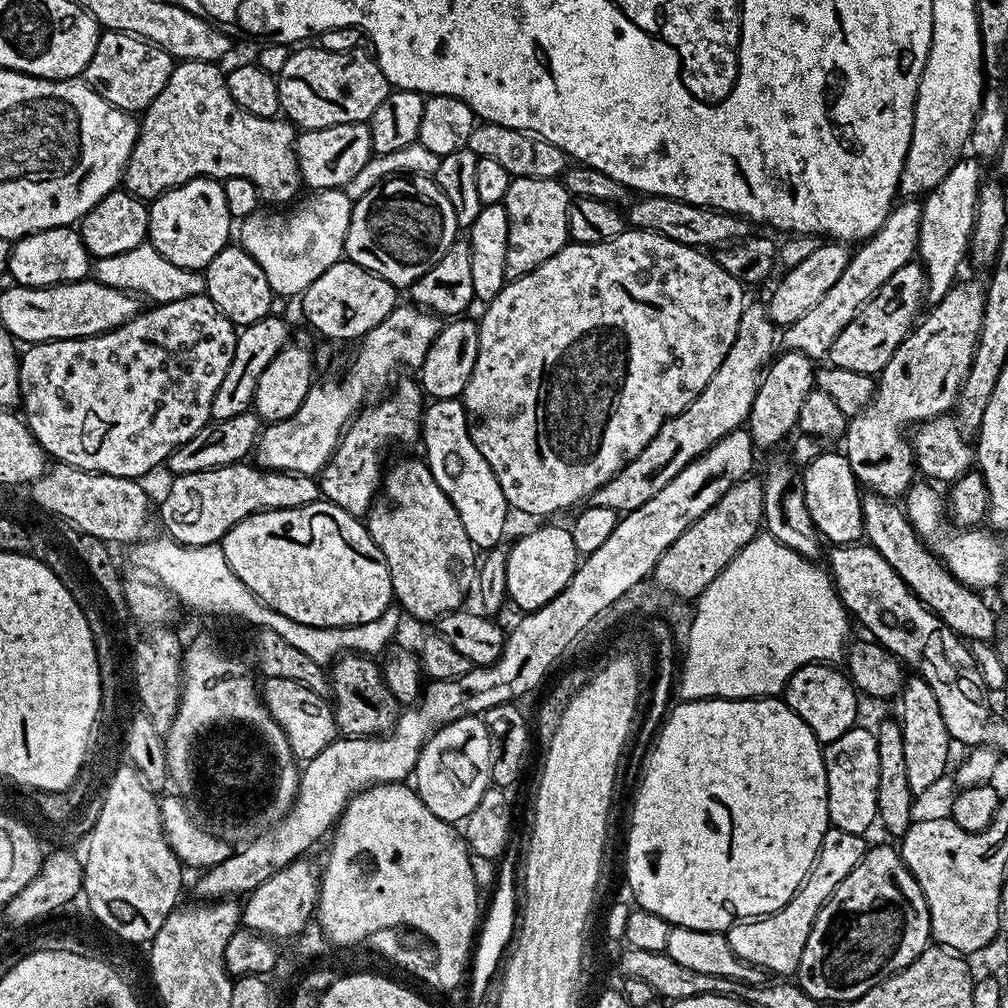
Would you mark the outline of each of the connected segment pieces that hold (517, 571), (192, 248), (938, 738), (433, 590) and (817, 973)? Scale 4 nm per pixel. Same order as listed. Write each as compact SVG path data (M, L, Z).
M548 524L545 528L536 528L533 532L526 533L516 545L508 548L508 600L516 603L521 608L521 613L538 610L567 586L576 572L577 563L578 553L574 546L574 538L567 527L559 528L556 524Z
M197 178L163 192L151 201L148 210L148 240L174 266L193 270L207 269L208 263L219 254L223 248L229 247L228 235L234 232L234 218L228 213L224 185L216 178Z
M909 675L905 679L904 687L901 688L898 697L900 703L900 716L898 723L902 730L902 742L906 750L906 779L910 782L910 790L913 797L920 798L923 792L928 792L944 776L944 771L948 768L948 751L954 748L954 741L948 735L946 722L942 722L942 710L938 710L938 698L934 698L934 690L930 682L926 682L923 675Z
M423 459L400 460L385 471L382 487L366 513L366 527L388 563L395 603L407 615L409 612L416 620L439 621L441 616L457 611L463 605L460 603L467 598L468 591L473 591L478 575L477 549L466 534L466 526L462 526L462 518L458 518L458 510L454 510L450 498L442 486L438 486Z
M888 844L869 847L858 866L854 866L854 870L838 882L838 890L834 890L828 901L815 909L810 938L806 938L806 950L802 950L794 980L805 994L821 1002L856 1000L866 994L866 990L882 983L887 976L910 966L918 954L929 948L931 940L930 910L926 906L922 886L918 886L914 874L910 874L899 851Z

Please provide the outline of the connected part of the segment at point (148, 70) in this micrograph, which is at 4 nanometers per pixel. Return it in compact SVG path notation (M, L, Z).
M101 31L98 46L90 54L90 62L82 73L82 79L98 95L106 98L116 108L133 114L143 113L145 108L162 94L174 67L174 57L156 44L150 44L128 32Z

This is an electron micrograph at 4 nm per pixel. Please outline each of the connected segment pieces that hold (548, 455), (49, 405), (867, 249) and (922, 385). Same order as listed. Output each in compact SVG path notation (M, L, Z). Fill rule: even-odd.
M637 228L618 234L618 238L610 238L610 242L569 242L562 250L558 250L558 254L546 258L546 262L534 270L522 274L516 280L507 281L498 298L487 301L485 308L488 309L484 317L479 317L478 358L470 374L470 382L466 382L462 403L470 421L474 446L478 446L478 454L482 454L490 470L494 470L494 478L498 478L498 486L502 486L502 494L508 499L509 505L528 516L548 516L571 504L579 505L587 501L588 496L598 490L598 486L614 478L614 474L618 474L618 470L622 470L622 466L634 459L642 446L646 446L646 442L658 434L662 422L676 416L690 402L694 402L706 382L714 378L714 370L722 366L722 358L726 358L738 334L738 322L746 307L744 292L745 285L740 284L738 278L730 278L730 274L726 274L726 270L722 270L720 263L707 251L662 238L662 234L657 232L643 232Z
M201 294L175 300L169 304L156 304L149 312L137 311L136 315L122 326L97 336L87 336L77 340L48 340L44 344L25 347L19 357L23 419L32 431L33 438L39 442L40 447L53 461L69 464L87 472L105 472L111 476L144 478L151 468L156 468L159 464L161 467L174 449L182 446L182 442L190 442L190 438L194 438L194 434L198 434L198 430L205 428L212 420L214 394L218 394L218 386L222 386L222 378L226 378L226 370L230 370L237 335L237 325L229 320L228 315L207 294Z
M904 200L897 203L887 216L886 222L872 237L868 237L857 253L848 259L840 277L816 306L810 308L804 316L785 327L780 340L787 351L804 352L813 360L827 357L834 338L842 332L843 326L855 319L855 316L872 296L893 276L902 266L909 264L915 257L918 226L920 225L920 204L914 200Z
M983 283L953 284L952 289L942 298L942 302L932 304L930 308L932 313L925 320L923 317L900 343L898 350L894 350L890 362L886 362L884 369L878 373L876 392L872 395L870 403L858 415L849 419L848 432L850 437L852 436L852 452L850 451L852 469L856 479L868 492L876 492L885 499L896 502L912 487L918 469L914 463L906 428L904 432L904 424L915 426L922 420L943 416L955 405L956 396L960 393L960 387L966 378L980 337L985 291Z

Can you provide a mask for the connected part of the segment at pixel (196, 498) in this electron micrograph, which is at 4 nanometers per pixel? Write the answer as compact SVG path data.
M227 464L224 468L175 477L160 504L160 520L168 531L165 533L187 548L220 544L224 535L250 514L265 508L297 508L317 499L318 484L313 477L270 472L249 464Z

